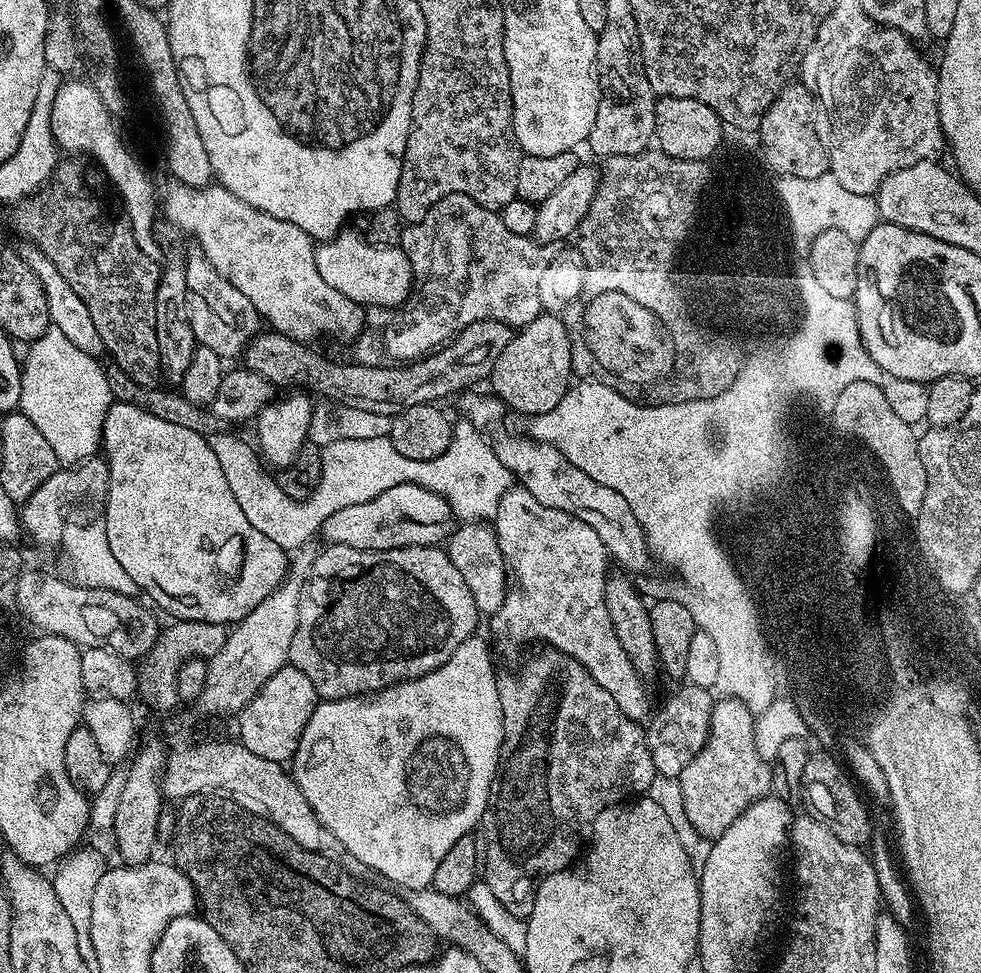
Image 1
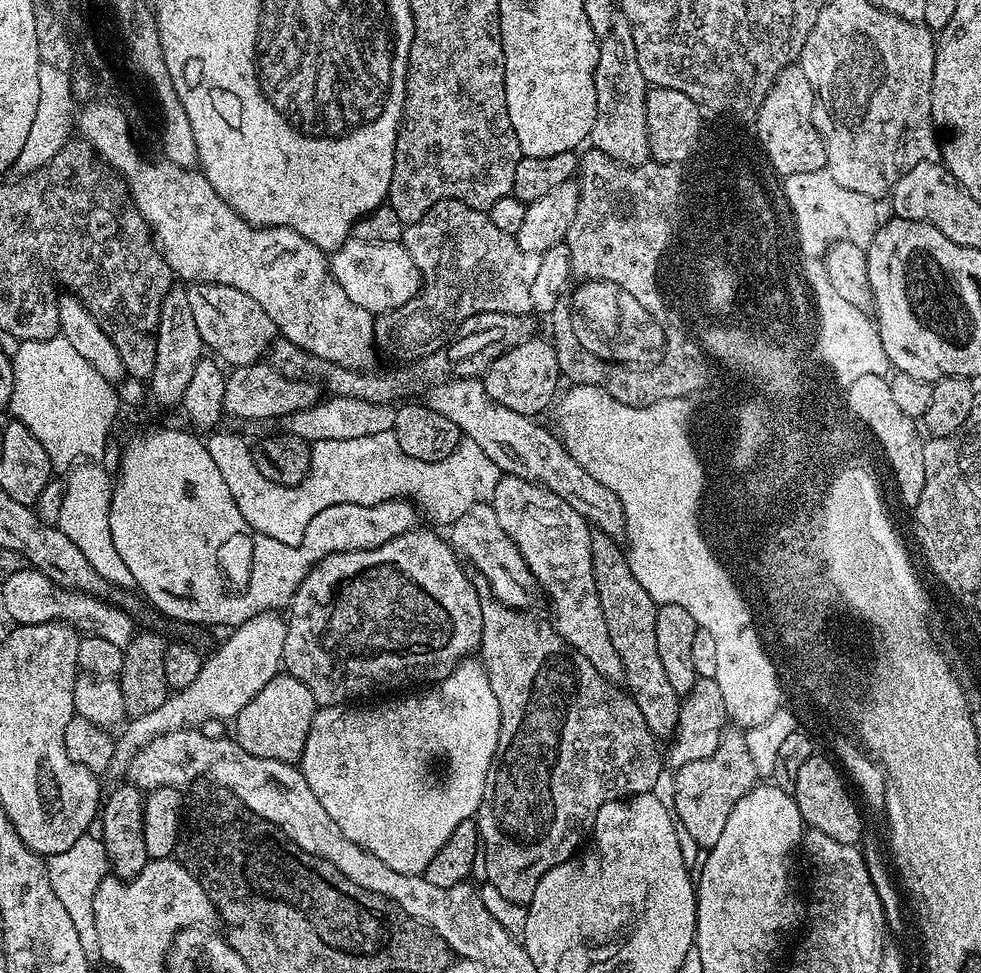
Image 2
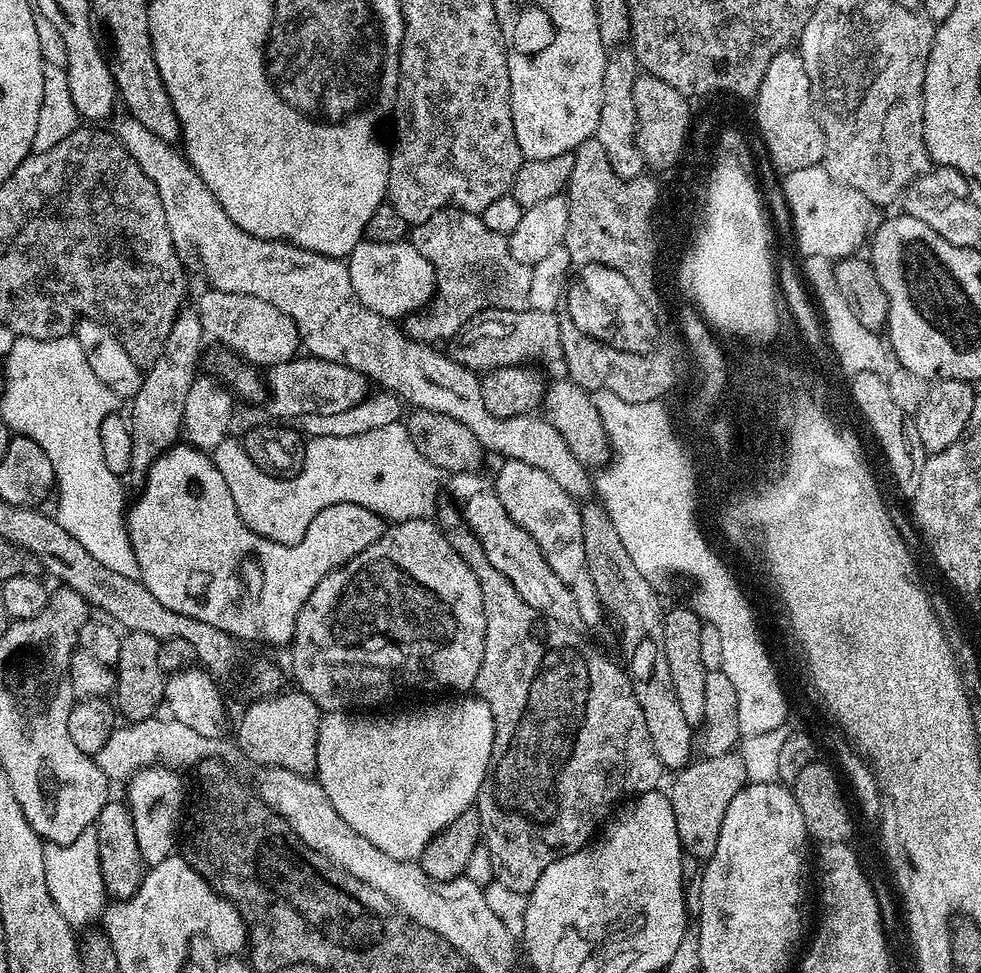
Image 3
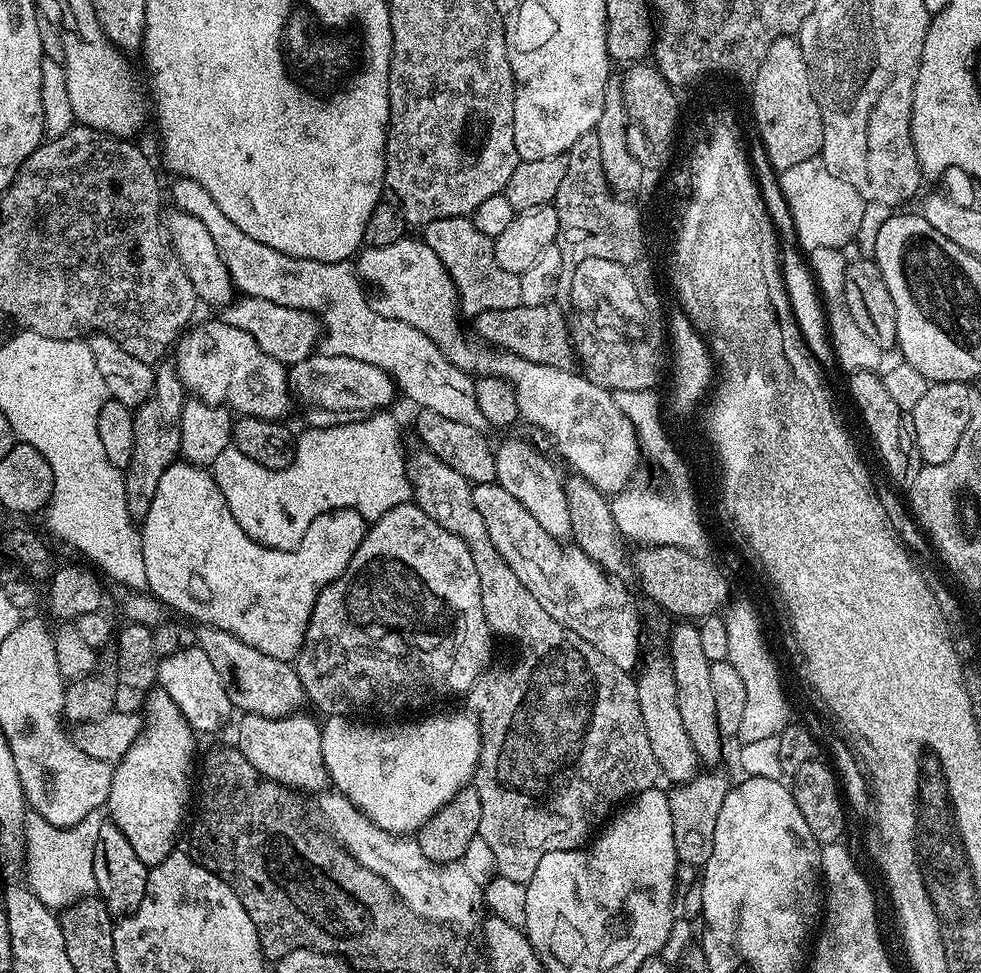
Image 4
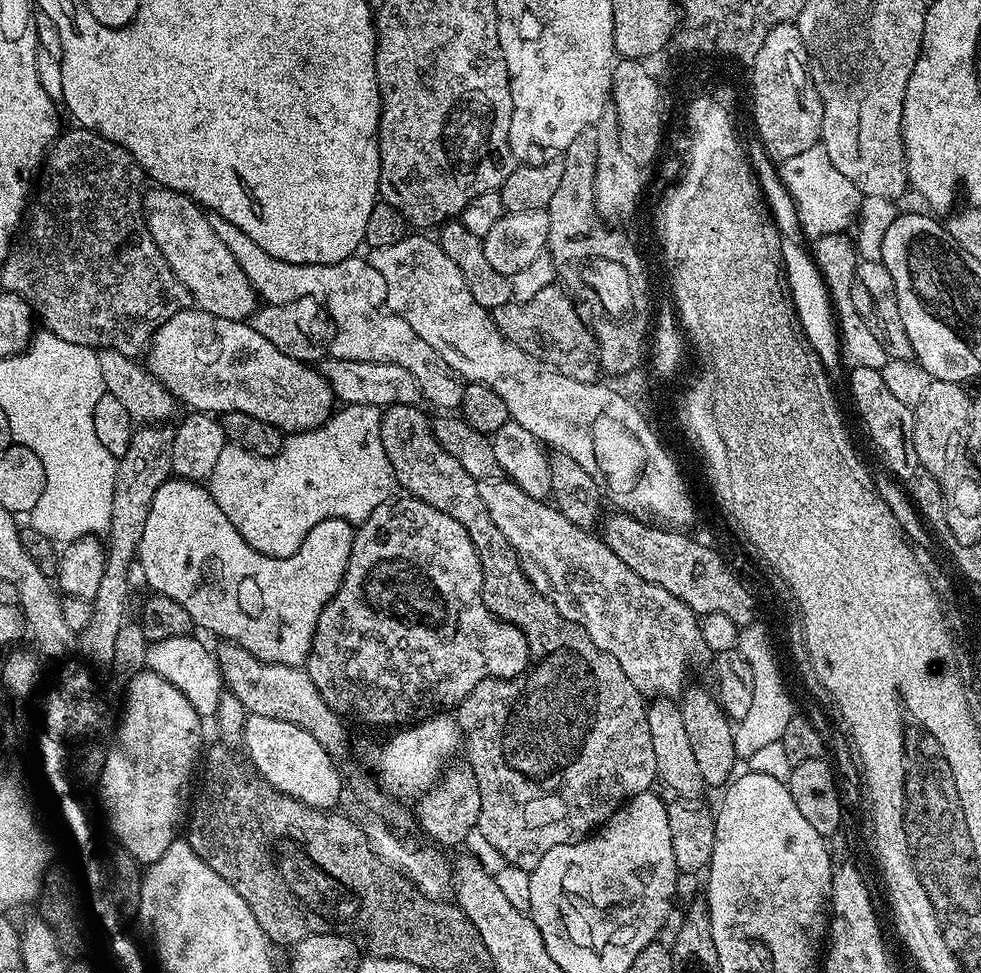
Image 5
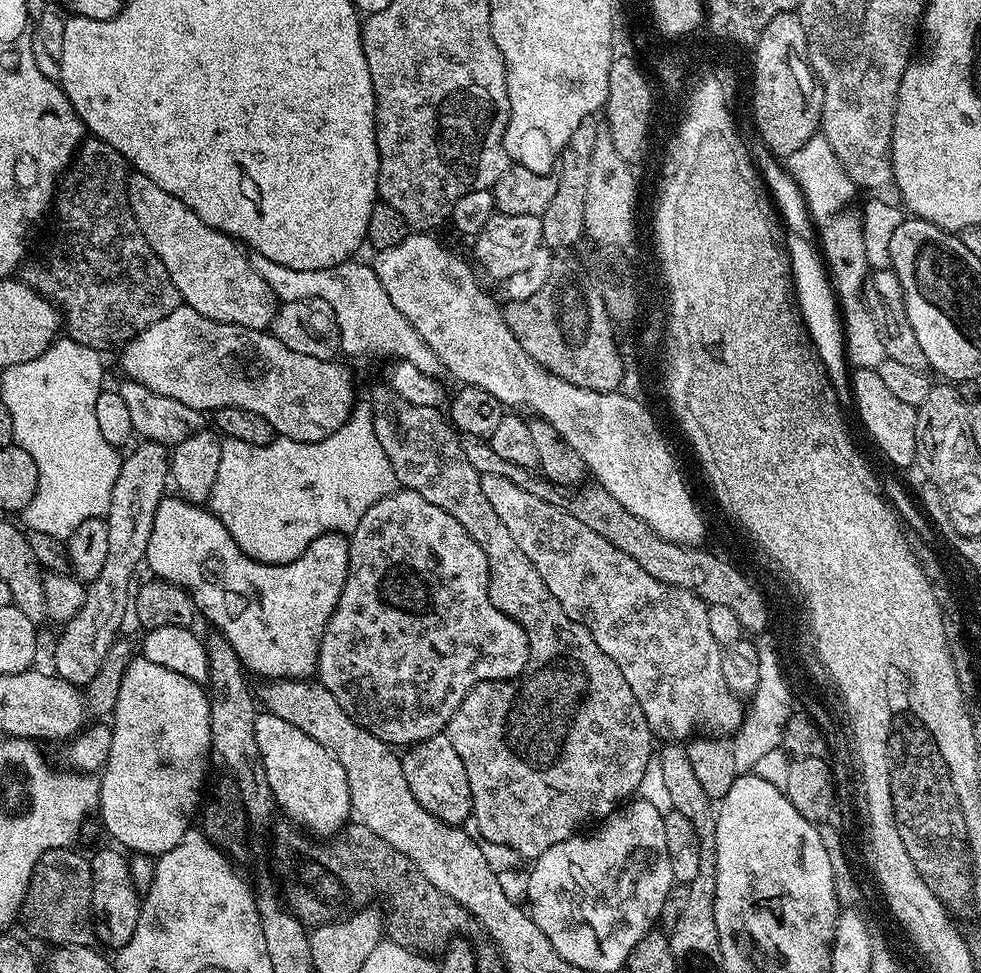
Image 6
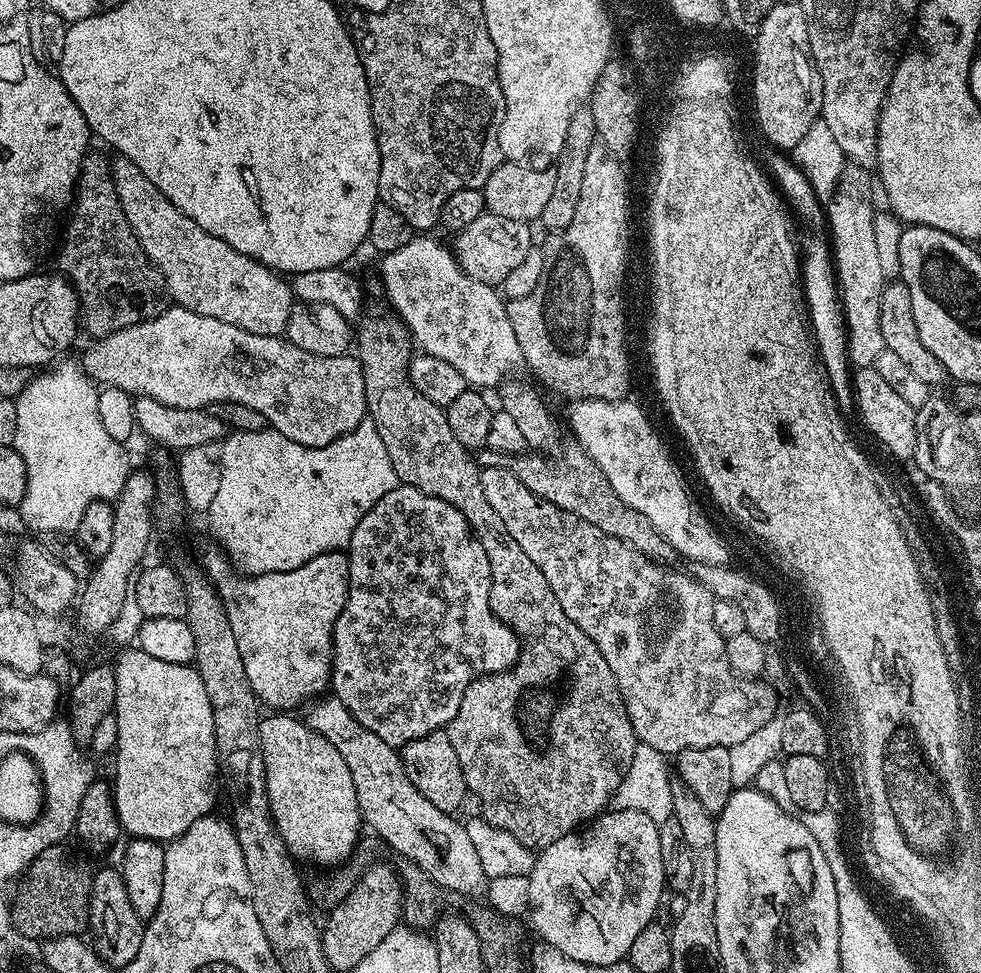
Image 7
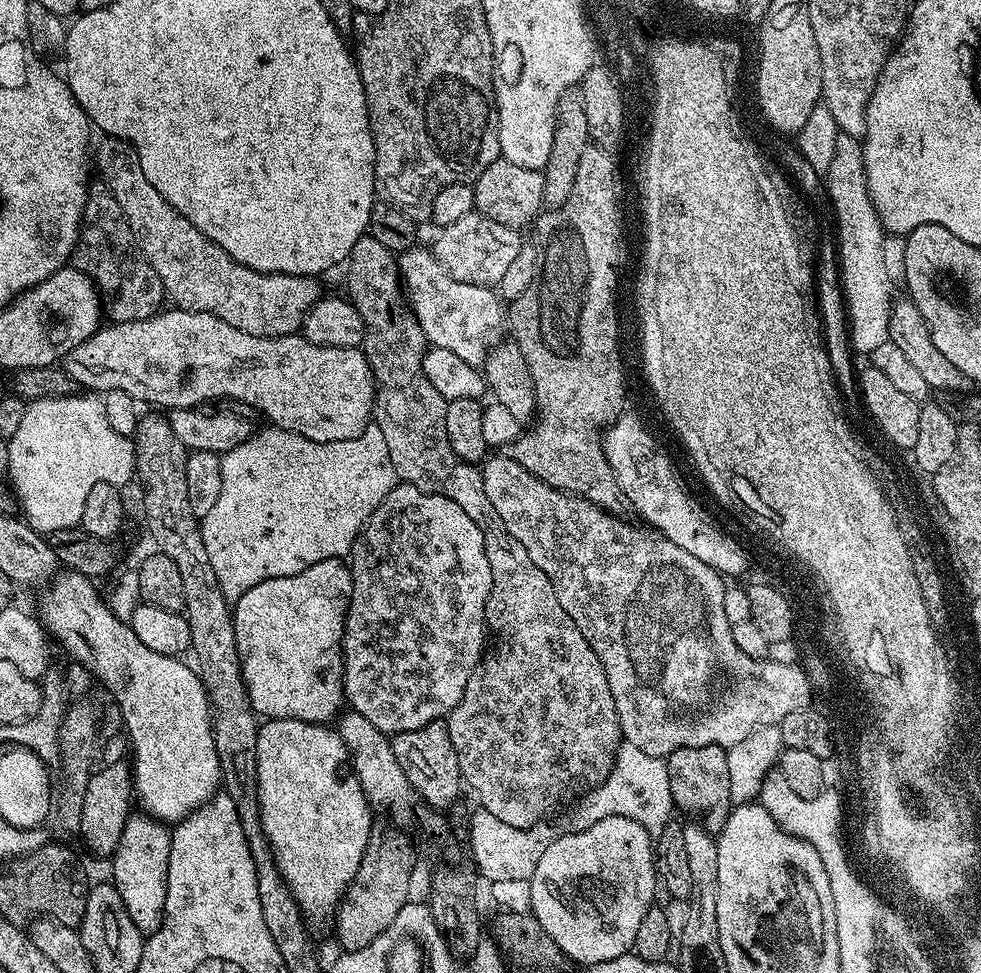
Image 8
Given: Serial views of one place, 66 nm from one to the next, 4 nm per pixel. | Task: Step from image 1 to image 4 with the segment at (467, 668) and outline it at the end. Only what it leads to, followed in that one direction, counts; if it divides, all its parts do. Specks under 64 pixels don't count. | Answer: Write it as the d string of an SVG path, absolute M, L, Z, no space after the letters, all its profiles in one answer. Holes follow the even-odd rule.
M471 715L465 716L428 716L425 720L416 720L413 724L396 724L393 728L371 728L371 723L357 722L347 716L330 716L323 721L320 737L322 738L322 758L326 762L328 779L331 787L339 795L347 796L355 808L359 808L365 816L371 818L382 830L393 834L416 834L431 816L438 814L442 806L449 804L463 788L473 783L476 765L480 763L480 726Z

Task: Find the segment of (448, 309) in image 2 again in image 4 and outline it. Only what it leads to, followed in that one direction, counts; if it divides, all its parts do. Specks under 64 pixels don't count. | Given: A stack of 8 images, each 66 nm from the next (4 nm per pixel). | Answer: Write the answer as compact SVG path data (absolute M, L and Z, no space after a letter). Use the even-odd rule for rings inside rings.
M466 216L438 218L423 225L422 232L424 243L430 246L430 250L434 250L434 254L438 254L454 282L456 293L460 295L461 313L468 315L469 312L469 317L475 318L481 312L510 310L523 305L519 275L504 270L498 264L493 237L482 234L482 230L474 226L471 218Z

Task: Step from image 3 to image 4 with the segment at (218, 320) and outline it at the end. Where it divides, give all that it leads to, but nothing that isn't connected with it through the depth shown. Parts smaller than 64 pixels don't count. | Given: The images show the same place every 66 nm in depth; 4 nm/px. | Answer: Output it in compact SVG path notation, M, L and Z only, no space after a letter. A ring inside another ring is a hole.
M241 295L223 309L222 319L225 324L244 330L250 338L254 338L254 342L258 342L263 352L286 366L302 362L313 355L322 335L322 325L315 312L278 306L278 302L270 302L266 298Z

